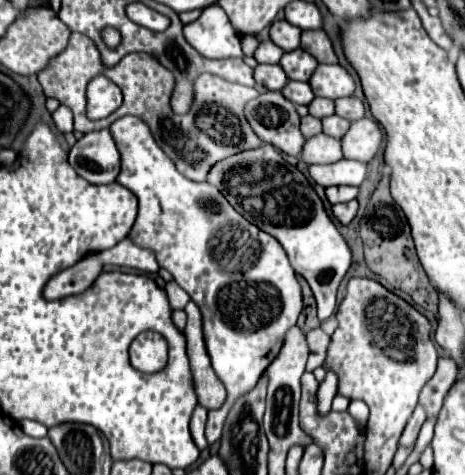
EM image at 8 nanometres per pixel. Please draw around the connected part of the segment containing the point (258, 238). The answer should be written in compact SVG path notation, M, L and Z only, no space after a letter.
M123 116L109 126L109 132L121 154L121 172L117 176L117 182L131 190L139 200L139 214L127 238L135 240L135 244L139 246L151 248L159 266L173 274L175 282L187 292L201 311L205 348L209 352L215 374L227 390L227 400L223 402L223 406L209 412L205 434L209 444L213 444L221 436L225 416L231 410L233 402L257 384L259 376L279 354L285 332L295 326L303 308L301 286L281 244L271 234L265 234L263 230L247 222L221 196L217 188L207 182L193 182L185 178L175 168L171 158L157 146L151 130L147 128L147 124L143 124L143 120L139 120L137 116Z

